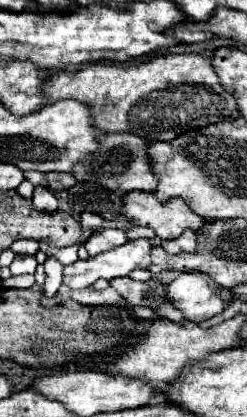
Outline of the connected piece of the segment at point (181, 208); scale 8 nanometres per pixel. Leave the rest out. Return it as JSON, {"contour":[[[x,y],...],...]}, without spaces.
{"contour":[[[146,191],[128,193],[124,197],[122,213],[134,223],[154,229],[162,239],[176,239],[186,229],[198,231],[204,223],[208,223],[204,217],[198,217],[198,213],[194,213],[186,201],[172,197],[170,201],[162,203],[158,197],[154,197],[154,193]]]}

